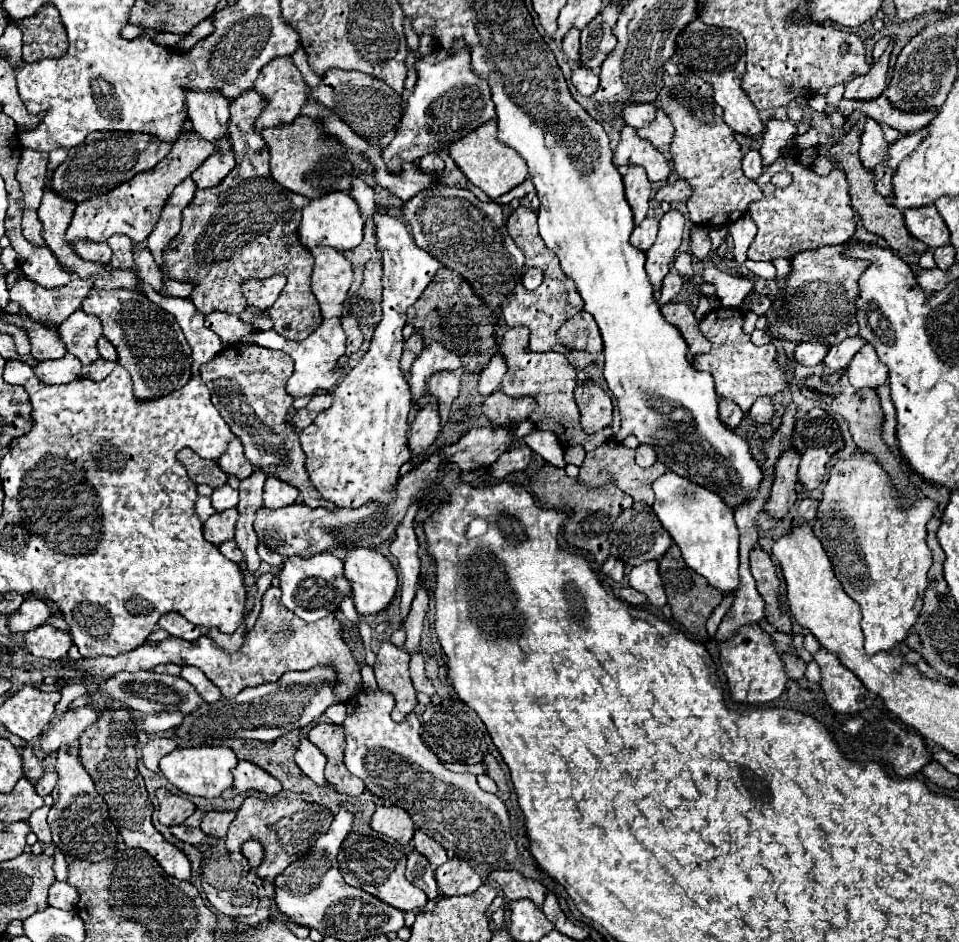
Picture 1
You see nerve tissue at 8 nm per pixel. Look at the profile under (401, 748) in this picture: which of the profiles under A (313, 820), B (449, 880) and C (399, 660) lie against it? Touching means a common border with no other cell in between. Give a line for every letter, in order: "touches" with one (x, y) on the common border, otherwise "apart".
A: apart
B: touches (467, 860)
C: touches (394, 705)

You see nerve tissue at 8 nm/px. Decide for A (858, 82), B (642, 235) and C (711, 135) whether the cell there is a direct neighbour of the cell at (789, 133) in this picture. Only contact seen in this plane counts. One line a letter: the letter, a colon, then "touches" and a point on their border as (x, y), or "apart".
A: apart
B: apart
C: apart

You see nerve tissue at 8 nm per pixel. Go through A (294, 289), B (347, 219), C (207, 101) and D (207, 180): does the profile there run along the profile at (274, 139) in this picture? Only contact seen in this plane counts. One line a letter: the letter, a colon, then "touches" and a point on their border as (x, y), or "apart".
A: touches (271, 173)
B: touches (327, 193)
C: apart
D: apart

